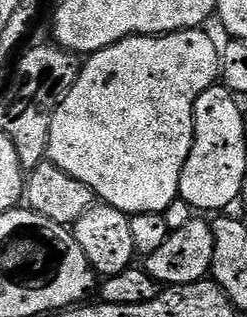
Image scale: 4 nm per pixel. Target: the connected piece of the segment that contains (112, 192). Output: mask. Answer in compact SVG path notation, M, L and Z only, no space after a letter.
M195 29L192 31L171 31L168 35L132 35L129 39L121 39L118 43L113 43L110 47L105 47L103 51L96 51L89 56L81 64L78 72L78 79L72 85L72 89L62 99L62 103L56 109L56 113L52 117L52 129L48 137L48 145L46 146L46 153L49 162L55 163L60 169L64 169L64 173L68 173L68 177L76 177L76 181L84 181L84 185L88 185L88 189L94 191L95 196L101 202L108 204L109 207L120 209L124 214L132 216L140 213L162 213L168 209L168 205L172 205L172 201L179 198L178 186L180 185L180 173L184 169L184 165L188 161L188 153L192 149L192 141L194 140L194 106L196 105L196 97L200 97L200 93L204 93L204 89L215 86L220 79L220 47L219 44L214 44L208 36L205 35L205 30Z

